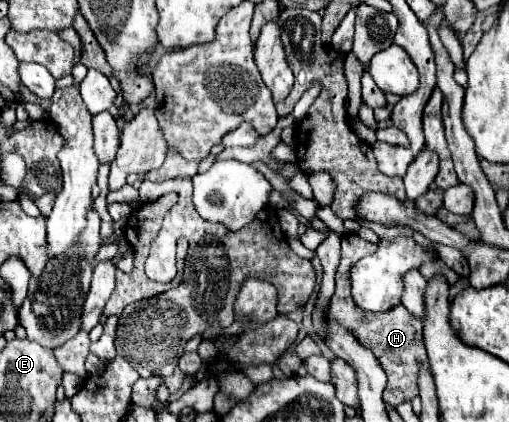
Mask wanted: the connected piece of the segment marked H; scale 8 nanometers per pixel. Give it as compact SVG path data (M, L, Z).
M345 234L341 238L341 264L339 264L337 276L335 276L337 286L335 286L335 294L331 298L331 304L329 304L329 320L333 324L345 326L345 330L351 332L357 338L357 342L361 342L365 348L369 348L377 356L379 364L383 366L383 370L387 374L387 386L383 392L383 400L389 402L391 406L397 406L397 404L411 400L413 396L419 394L417 376L419 376L421 366L429 368L429 364L427 364L427 352L425 352L423 330L421 330L423 324L417 318L413 318L403 304L399 304L397 308L391 308L383 314L367 314L361 308L357 308L353 298L351 298L349 270L357 260L373 254L375 250L377 250L377 244L361 240L359 236Z

